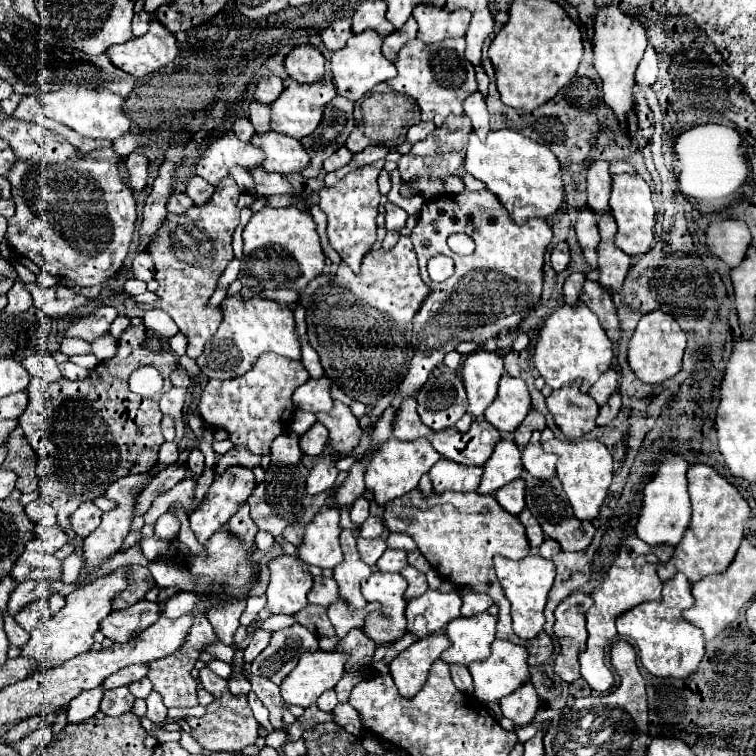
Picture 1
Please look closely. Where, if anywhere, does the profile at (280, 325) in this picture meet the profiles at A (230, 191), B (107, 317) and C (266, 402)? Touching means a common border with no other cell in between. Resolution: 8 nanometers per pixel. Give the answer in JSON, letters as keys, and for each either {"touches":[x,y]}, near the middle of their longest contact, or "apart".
{"A":{"touches":[211,336]},"B":"apart","C":{"touches":[254,363]}}

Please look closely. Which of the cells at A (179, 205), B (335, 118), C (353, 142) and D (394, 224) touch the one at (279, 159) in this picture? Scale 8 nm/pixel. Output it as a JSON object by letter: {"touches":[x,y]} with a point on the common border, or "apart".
{"A":"apart","B":{"touches":[308,155]},"C":"apart","D":"apart"}

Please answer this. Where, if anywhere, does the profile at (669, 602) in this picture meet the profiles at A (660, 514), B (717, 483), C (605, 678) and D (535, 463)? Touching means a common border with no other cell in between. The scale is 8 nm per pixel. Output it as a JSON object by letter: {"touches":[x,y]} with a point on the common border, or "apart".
{"A":"apart","B":{"touches":[682,574]},"C":{"touches":[637,606]},"D":"apart"}

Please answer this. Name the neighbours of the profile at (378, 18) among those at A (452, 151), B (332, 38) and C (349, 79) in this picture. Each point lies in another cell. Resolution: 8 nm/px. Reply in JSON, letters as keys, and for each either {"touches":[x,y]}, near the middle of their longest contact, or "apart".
{"A":"apart","B":{"touches":[351,27]},"C":{"touches":[370,28]}}

